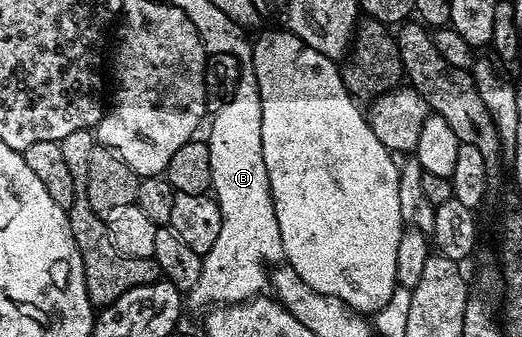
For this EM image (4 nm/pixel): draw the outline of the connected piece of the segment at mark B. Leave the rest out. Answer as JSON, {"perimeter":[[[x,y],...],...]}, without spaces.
{"perimeter":[[[212,116],[210,128],[206,135],[212,171],[210,192],[222,214],[222,230],[218,230],[218,242],[202,257],[202,274],[186,296],[187,303],[189,300],[203,310],[259,297],[270,284],[268,260],[276,262],[284,255],[262,158],[262,120],[218,120]]]}

